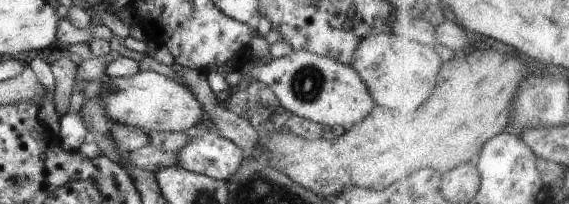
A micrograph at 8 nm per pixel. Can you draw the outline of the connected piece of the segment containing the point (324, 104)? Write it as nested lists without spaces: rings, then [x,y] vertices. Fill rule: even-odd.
[[[304,50],[272,59],[258,67],[252,67],[245,61],[237,70],[271,87],[286,111],[326,127],[349,128],[370,115],[376,106],[368,88],[351,65]]]

